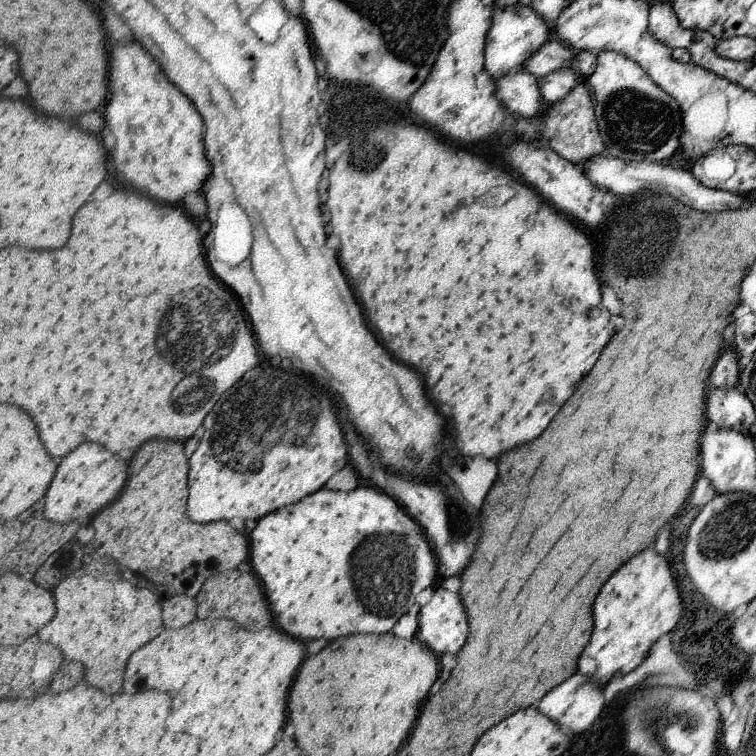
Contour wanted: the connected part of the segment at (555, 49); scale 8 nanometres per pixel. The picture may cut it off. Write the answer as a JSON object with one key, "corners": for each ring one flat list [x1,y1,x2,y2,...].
{"corners":[[548,40,524,63,523,68,540,79,550,72,570,68,574,53,575,51,571,47,562,42]]}

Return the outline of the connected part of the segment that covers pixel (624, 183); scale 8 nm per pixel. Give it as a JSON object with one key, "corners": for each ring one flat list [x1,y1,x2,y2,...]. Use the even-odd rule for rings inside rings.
{"corners":[[601,153,588,160,583,165,583,169,584,174,588,176,594,186,610,190,610,194,616,194,620,198,638,194,638,192,660,192,660,194,674,196,676,200,682,200,690,208,695,208,700,212,738,210,746,199,744,195,704,186,691,172,672,168,672,166,662,166,660,162,657,164,655,160,625,161]]}

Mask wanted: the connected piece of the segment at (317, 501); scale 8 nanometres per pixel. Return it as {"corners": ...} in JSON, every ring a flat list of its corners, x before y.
{"corners":[[324,486,318,492,287,507,280,508,276,512,271,512,256,523,250,524,248,534,251,536,251,559,248,562,251,563,252,571,258,576,263,590,266,590,273,618,276,618,276,626,284,628,284,632,292,632,292,636,296,636,296,640,318,640,318,638,328,641,336,640,340,636,358,634,358,628,362,630,360,634,384,634,396,622,399,622,398,618,412,608,412,604,416,603,416,596,422,590,426,590,428,586,435,587,440,581,437,558,428,538,424,536,422,528,418,526,418,522,408,518,408,514,390,496,386,496,384,492,380,492,376,488,360,486,352,492,342,492,333,491]]}

